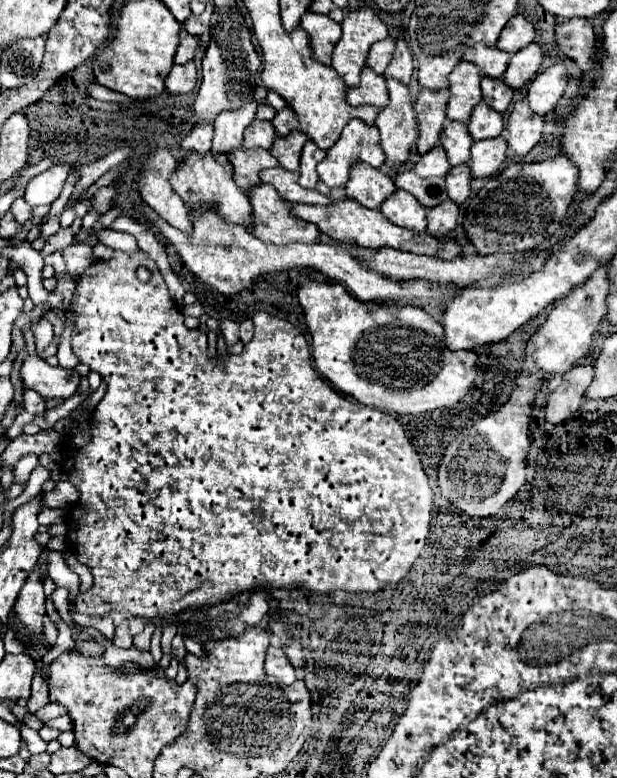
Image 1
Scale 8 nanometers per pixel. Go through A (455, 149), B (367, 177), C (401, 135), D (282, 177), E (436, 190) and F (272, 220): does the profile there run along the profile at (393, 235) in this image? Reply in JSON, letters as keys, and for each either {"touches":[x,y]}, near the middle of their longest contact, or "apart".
{"A":"apart","B":{"touches":[361,204]},"C":"apart","D":{"touches":[312,203]},"E":"apart","F":{"touches":[303,220]}}

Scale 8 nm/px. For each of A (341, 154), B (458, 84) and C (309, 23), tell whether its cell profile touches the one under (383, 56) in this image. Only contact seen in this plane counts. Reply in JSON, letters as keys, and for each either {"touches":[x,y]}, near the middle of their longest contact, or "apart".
{"A":"apart","B":"apart","C":"apart"}

